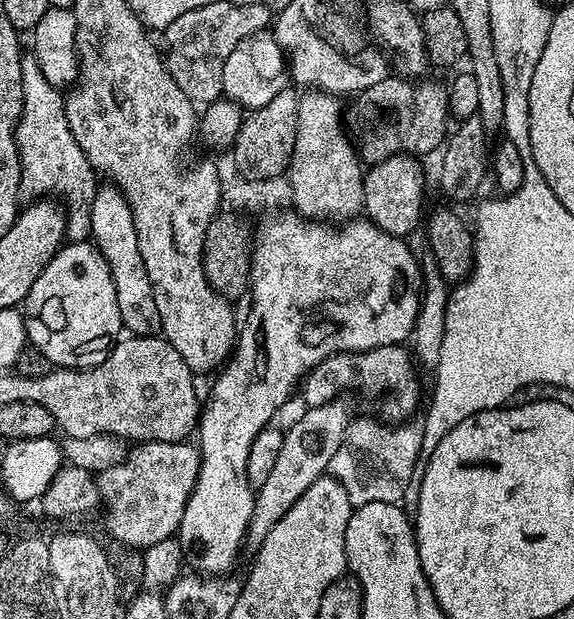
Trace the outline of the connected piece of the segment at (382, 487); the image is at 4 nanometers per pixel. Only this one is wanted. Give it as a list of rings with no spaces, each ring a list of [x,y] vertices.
[[[351,419],[340,446],[336,446],[336,454],[332,454],[332,462],[328,469],[329,475],[338,480],[340,486],[344,486],[354,508],[364,506],[368,502],[398,504],[401,496],[409,490],[410,479],[413,476],[415,479],[416,469],[420,464],[421,423],[378,420]]]

